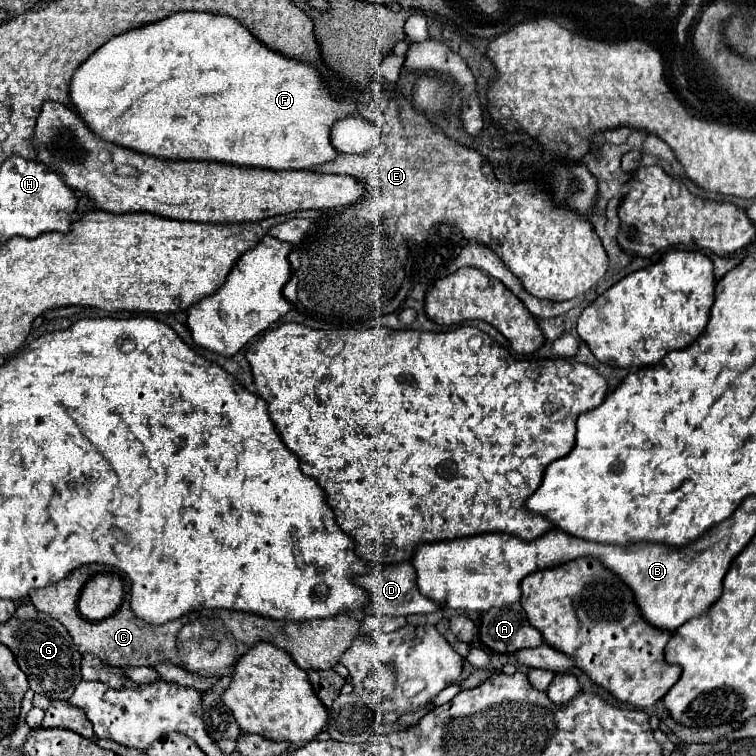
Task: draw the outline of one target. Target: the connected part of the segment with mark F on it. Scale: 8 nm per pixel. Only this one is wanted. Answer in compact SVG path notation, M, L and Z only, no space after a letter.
M183 11L169 15L165 21L131 29L123 35L109 39L103 47L99 47L73 75L71 79L71 99L77 115L95 131L101 139L117 143L121 147L161 157L161 159L195 159L195 161L225 161L233 165L247 167L263 167L263 169L311 169L313 165L323 165L337 157L335 147L331 145L331 127L337 119L347 115L359 115L357 105L345 99L335 99L323 85L319 73L303 61L295 61L289 57L279 57L279 53L271 51L263 43L259 43L239 21L227 15L211 15L211 13L193 13Z

